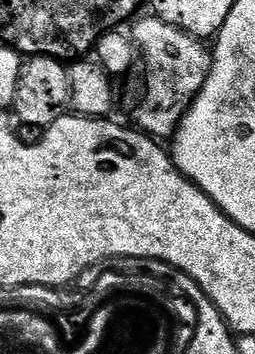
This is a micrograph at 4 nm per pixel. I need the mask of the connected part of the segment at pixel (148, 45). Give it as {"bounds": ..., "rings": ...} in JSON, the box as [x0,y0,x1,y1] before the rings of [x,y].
{"bounds":[130,17,212,141],"rings":[[[155,17],[139,19],[131,24],[130,38],[138,56],[138,71],[140,67],[144,74],[144,91],[138,92],[132,103],[132,119],[137,132],[168,141],[200,92],[212,68],[212,56],[209,48],[190,33]]]}

